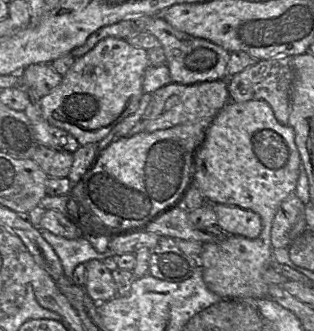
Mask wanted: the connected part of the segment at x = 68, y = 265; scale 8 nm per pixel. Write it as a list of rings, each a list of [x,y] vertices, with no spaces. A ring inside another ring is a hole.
[[[40,229],[40,233],[55,250],[60,258],[66,277],[71,280],[77,265],[86,263],[92,259],[102,261],[105,258],[115,255],[112,249],[107,249],[104,252],[97,251],[85,235],[76,239],[67,239],[55,235],[46,229]]]

